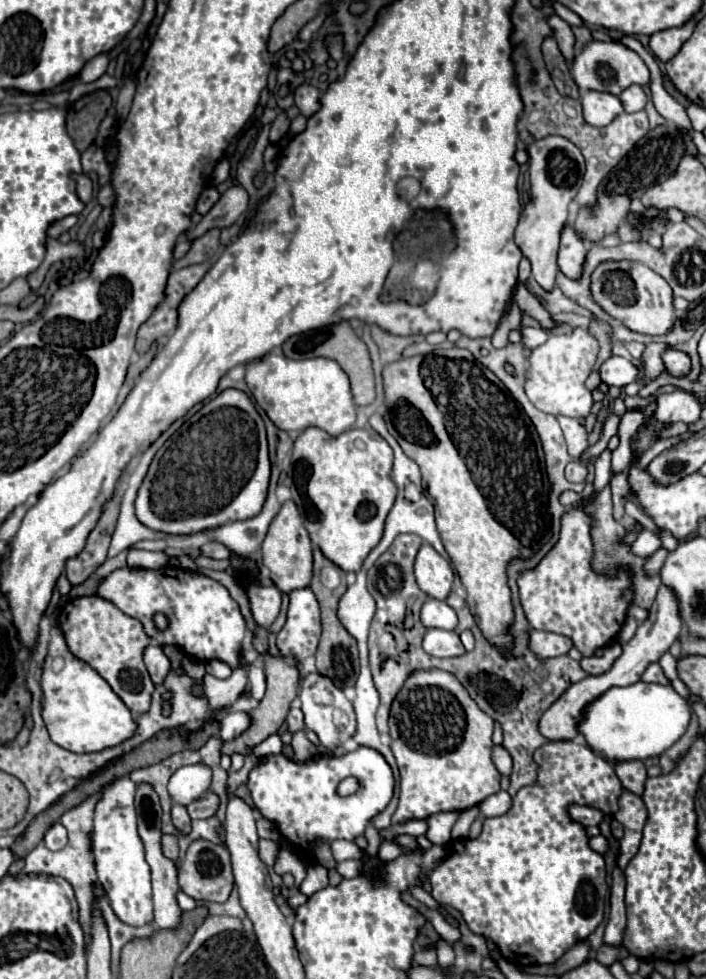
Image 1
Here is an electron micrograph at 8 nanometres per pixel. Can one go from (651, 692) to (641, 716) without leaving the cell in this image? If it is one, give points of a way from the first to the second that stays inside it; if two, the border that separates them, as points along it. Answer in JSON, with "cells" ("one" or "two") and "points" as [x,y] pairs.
{"cells":"one","points":[[647,704]]}

